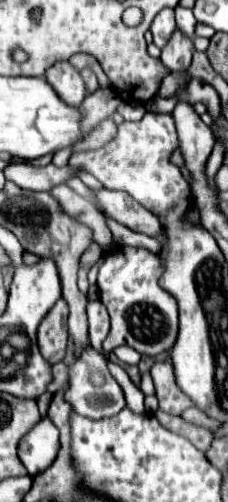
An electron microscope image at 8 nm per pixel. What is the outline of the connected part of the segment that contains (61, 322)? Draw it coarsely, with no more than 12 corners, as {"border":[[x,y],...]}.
{"border":[[60,298],[38,328],[50,364],[66,356],[68,306]]}

